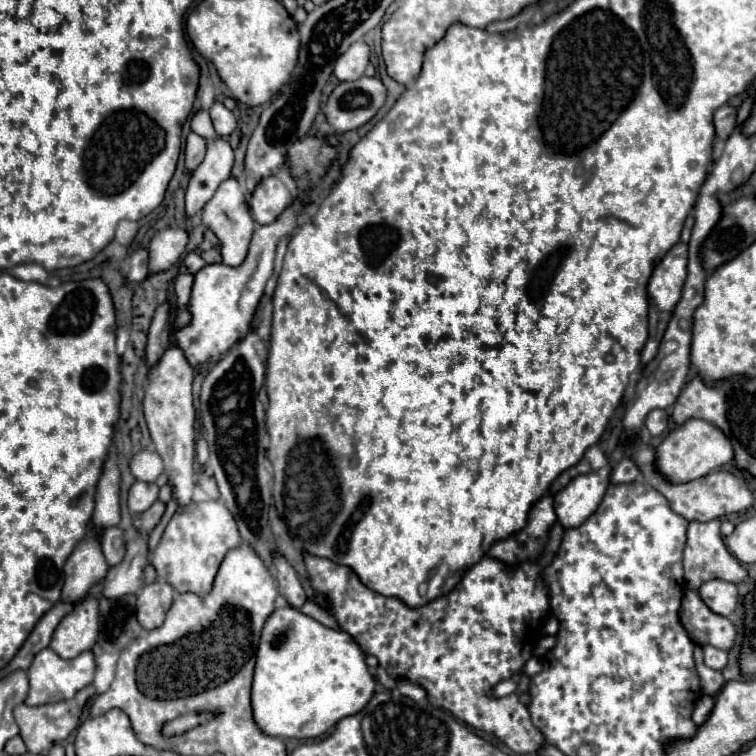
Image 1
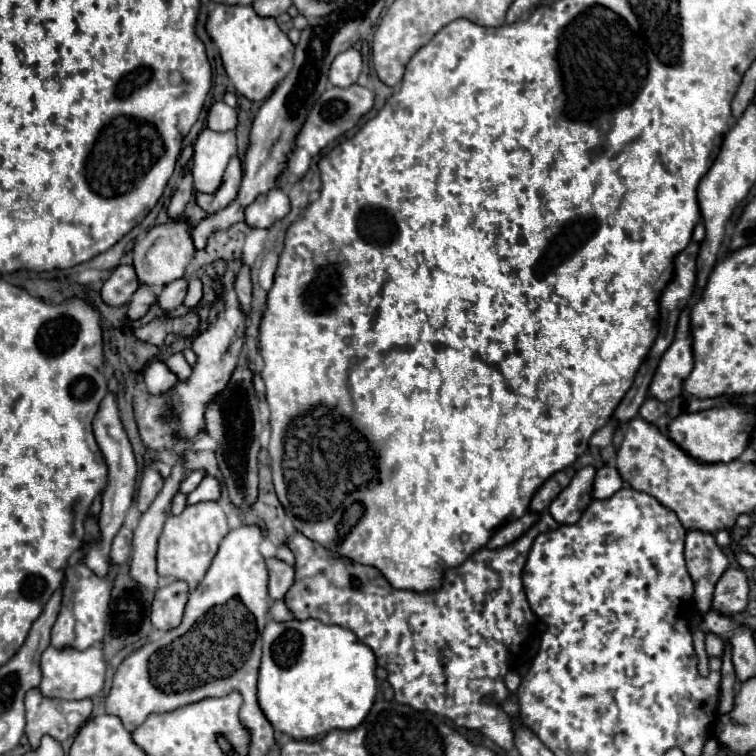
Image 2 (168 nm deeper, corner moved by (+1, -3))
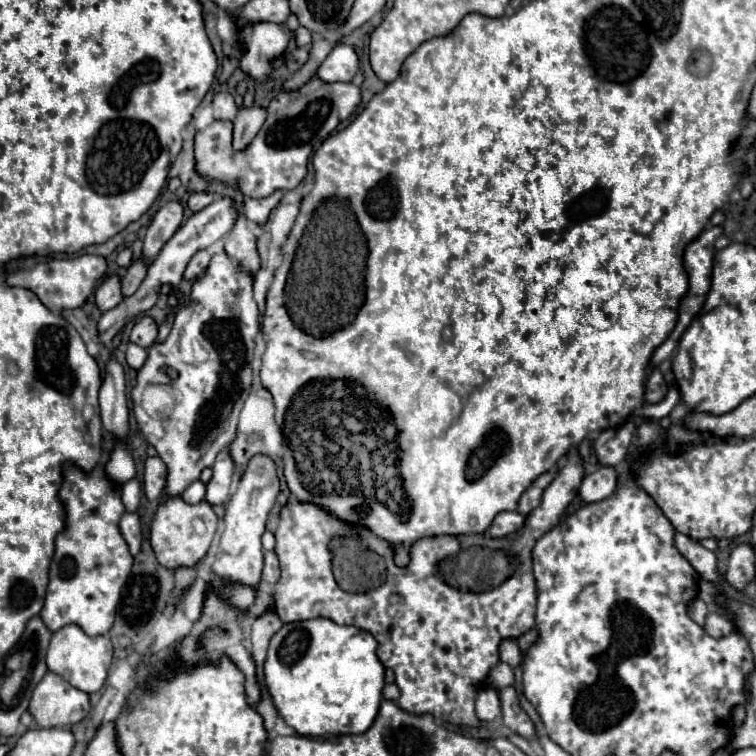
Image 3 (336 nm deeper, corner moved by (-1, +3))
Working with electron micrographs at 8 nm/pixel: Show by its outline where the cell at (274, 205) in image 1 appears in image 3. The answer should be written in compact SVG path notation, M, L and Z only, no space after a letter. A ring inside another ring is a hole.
M280 190L272 192L272 194L266 196L266 198L246 198L246 200L244 200L246 218L252 220L252 222L256 222L256 224L260 224L260 226L264 226L266 220L268 220L270 210L280 202L280 198L282 198L282 192L280 192Z

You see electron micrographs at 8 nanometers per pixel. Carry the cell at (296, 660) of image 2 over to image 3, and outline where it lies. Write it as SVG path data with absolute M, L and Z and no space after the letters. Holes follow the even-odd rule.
M328 618L284 624L272 636L264 662L264 684L278 714L302 736L362 734L368 730L380 708L384 688L384 666L376 656L376 648L378 642L370 632L356 626L340 626Z

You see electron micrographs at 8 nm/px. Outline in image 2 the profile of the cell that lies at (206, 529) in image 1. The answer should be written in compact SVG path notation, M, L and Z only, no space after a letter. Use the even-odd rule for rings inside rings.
M202 502L196 506L186 506L186 510L178 516L168 516L164 530L158 538L158 574L170 576L174 580L188 582L190 590L194 590L204 578L220 540L228 534L226 514L218 502Z

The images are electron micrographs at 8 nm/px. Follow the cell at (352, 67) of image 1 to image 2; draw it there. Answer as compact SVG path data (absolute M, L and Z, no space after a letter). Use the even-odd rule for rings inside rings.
M350 48L350 50L346 50L334 58L334 62L330 64L328 80L332 86L348 88L350 84L356 82L360 72L362 72L362 56L358 50Z

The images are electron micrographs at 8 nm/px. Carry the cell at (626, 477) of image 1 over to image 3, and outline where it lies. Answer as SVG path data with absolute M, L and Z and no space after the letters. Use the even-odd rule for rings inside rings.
M602 466L596 472L584 476L582 486L578 490L584 502L600 502L608 498L618 486L618 472L612 466Z

